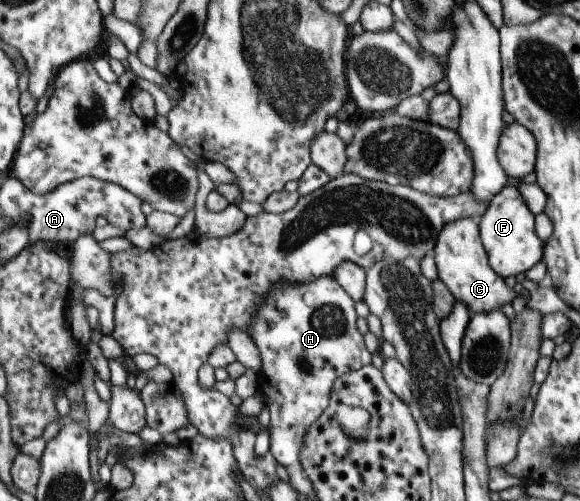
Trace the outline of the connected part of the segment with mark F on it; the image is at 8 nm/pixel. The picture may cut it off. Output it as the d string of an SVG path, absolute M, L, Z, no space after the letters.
M515 182L507 183L489 199L486 211L478 218L478 231L490 269L502 279L524 273L543 257L543 245L535 234L534 216L520 199Z

